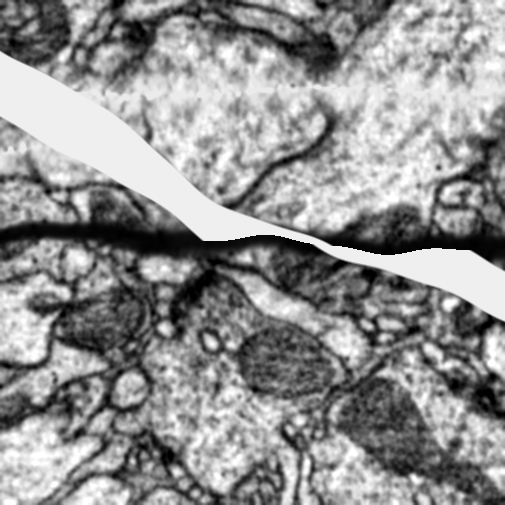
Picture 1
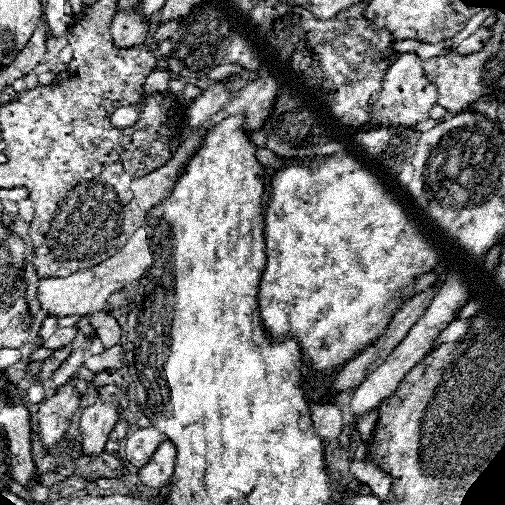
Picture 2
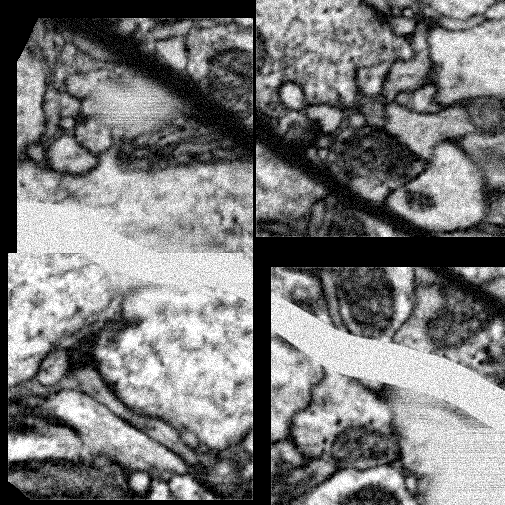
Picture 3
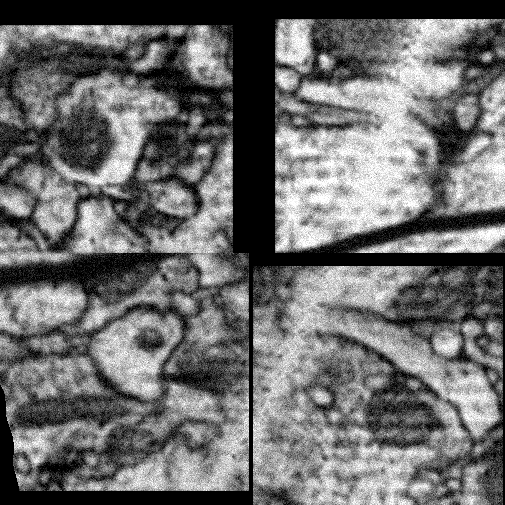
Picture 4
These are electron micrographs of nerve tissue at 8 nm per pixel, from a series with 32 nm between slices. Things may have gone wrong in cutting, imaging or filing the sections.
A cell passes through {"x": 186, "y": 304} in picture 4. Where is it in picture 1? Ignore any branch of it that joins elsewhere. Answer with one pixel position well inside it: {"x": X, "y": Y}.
{"x": 79, "y": 260}

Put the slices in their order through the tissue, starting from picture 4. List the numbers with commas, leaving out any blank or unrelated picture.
4, 3, 2, 1

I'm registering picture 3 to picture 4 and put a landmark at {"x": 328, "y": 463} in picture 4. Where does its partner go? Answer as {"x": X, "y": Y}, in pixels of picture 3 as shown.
{"x": 315, "y": 31}

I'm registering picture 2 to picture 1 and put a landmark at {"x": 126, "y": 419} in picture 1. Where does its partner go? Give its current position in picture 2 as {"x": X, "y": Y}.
{"x": 108, "y": 9}

